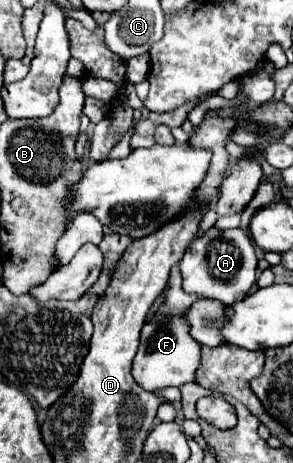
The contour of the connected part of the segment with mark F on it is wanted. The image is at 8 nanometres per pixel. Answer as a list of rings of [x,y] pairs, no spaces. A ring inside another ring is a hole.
[[[176,263],[170,271],[170,279],[168,279],[168,287],[166,287],[166,303],[158,309],[154,319],[144,325],[142,337],[140,337],[140,349],[134,357],[132,377],[138,381],[138,385],[142,389],[158,391],[158,389],[166,389],[166,387],[180,387],[184,383],[194,381],[194,373],[200,363],[200,343],[196,343],[190,337],[184,313],[186,313],[186,307],[190,307],[190,303],[194,303],[198,299],[202,299],[202,297],[186,295],[182,291],[180,267]]]

